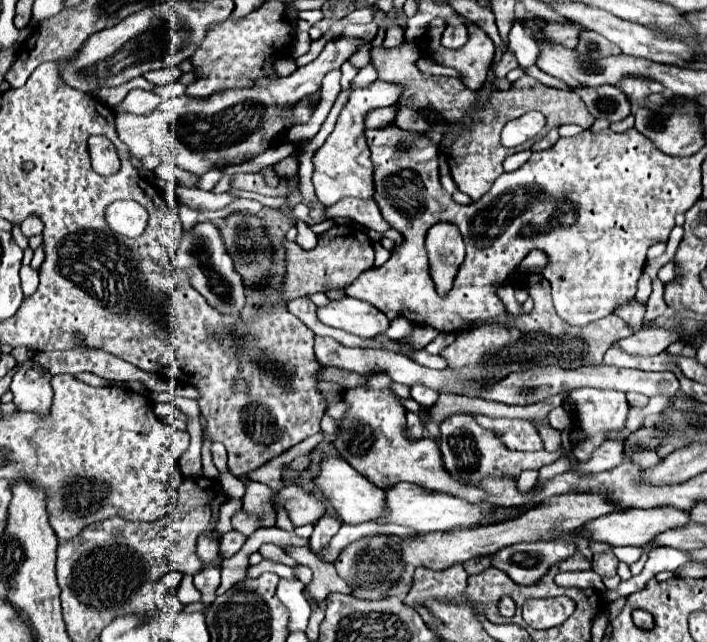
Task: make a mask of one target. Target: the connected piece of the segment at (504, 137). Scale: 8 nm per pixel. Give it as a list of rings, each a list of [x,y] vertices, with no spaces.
[[[529,111],[521,115],[519,119],[507,121],[505,131],[501,134],[501,144],[510,148],[512,145],[519,145],[519,141],[529,141],[545,127],[545,117],[539,111]]]

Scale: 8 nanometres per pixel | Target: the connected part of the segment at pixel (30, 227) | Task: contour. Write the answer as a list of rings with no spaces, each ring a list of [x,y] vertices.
[[[29,217],[29,219],[23,221],[21,231],[23,231],[23,235],[25,235],[27,239],[33,237],[33,235],[41,235],[41,231],[43,231],[43,223],[41,223],[37,217]]]

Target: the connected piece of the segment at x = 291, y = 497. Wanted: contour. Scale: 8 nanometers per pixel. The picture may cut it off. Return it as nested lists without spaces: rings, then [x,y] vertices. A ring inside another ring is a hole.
[[[289,485],[285,489],[275,491],[275,497],[271,503],[275,509],[285,509],[293,525],[311,523],[323,513],[321,501],[311,491],[297,485]]]

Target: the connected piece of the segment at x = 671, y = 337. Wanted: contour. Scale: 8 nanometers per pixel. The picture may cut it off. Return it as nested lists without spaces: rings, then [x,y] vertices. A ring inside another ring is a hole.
[[[641,329],[637,333],[633,333],[631,337],[625,337],[621,341],[617,341],[615,345],[621,347],[625,353],[629,355],[641,355],[641,357],[651,357],[661,353],[663,349],[669,347],[669,343],[673,343],[675,339],[679,339],[679,333],[675,331],[665,331],[665,329]]]

